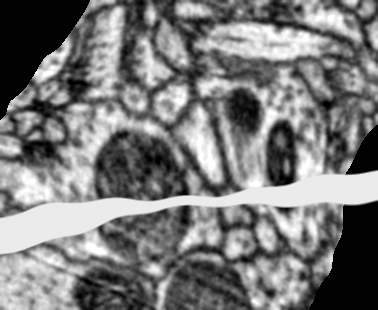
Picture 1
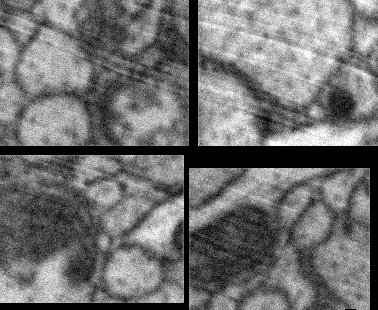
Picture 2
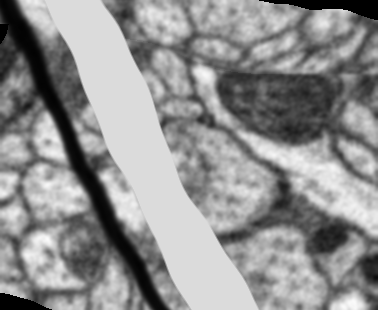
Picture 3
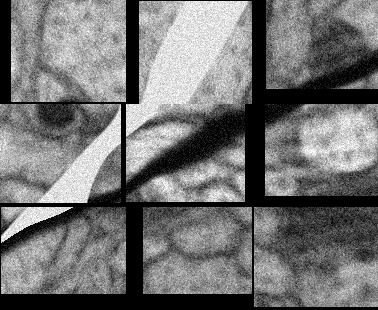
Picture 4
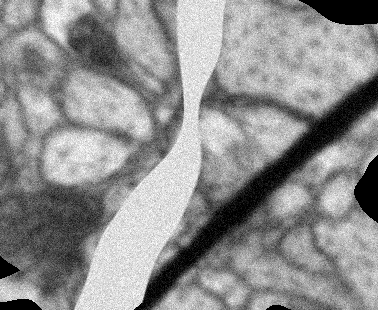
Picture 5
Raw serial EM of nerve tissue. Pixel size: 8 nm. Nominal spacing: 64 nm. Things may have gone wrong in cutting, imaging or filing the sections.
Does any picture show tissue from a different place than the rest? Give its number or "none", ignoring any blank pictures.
1

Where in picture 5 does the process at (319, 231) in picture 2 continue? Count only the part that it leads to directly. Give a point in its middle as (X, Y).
(289, 198)

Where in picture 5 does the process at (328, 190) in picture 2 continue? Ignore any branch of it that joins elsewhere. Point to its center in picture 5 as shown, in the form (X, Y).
(333, 204)

